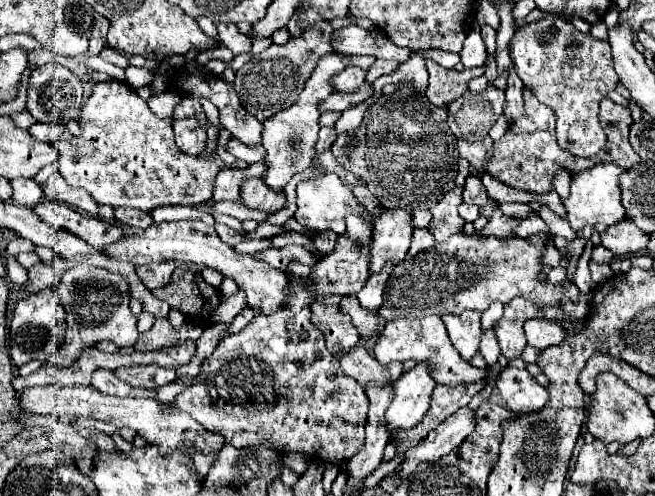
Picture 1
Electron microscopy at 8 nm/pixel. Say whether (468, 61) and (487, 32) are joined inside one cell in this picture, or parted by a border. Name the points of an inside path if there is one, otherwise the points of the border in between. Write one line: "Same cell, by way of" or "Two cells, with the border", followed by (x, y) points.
Two cells, with the border (480, 28), (482, 39), (486, 44), (486, 49), (489, 54)

